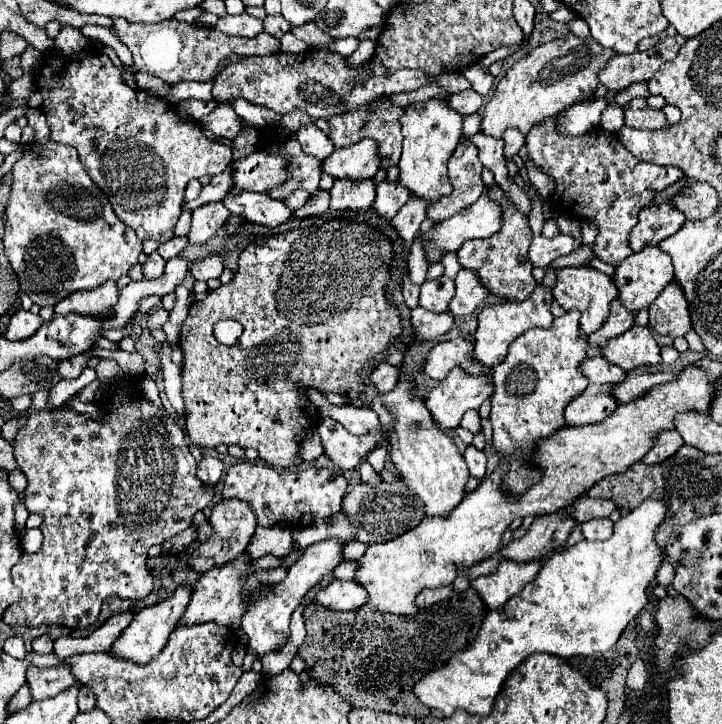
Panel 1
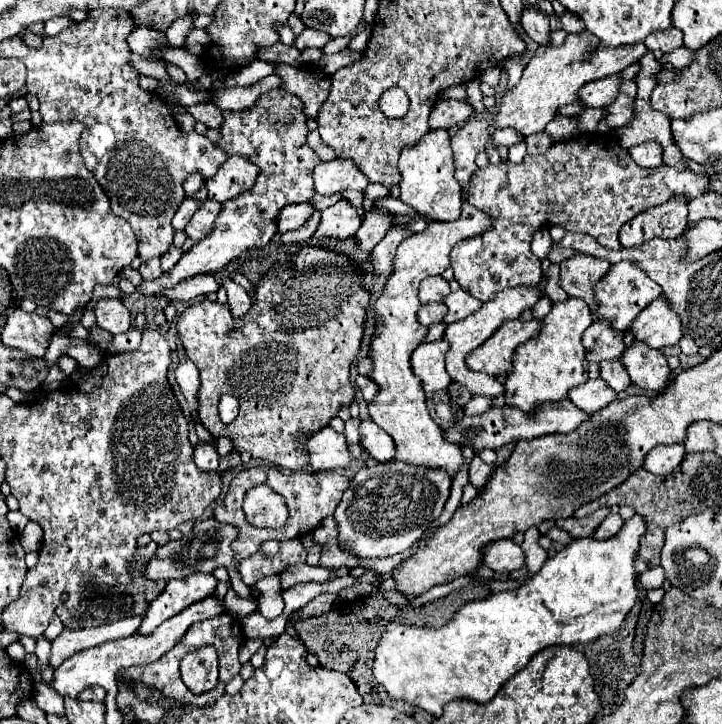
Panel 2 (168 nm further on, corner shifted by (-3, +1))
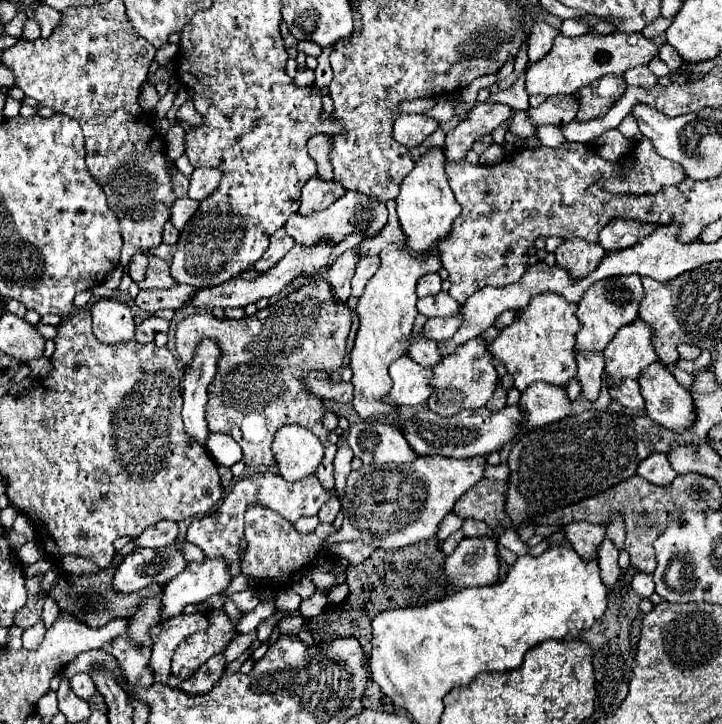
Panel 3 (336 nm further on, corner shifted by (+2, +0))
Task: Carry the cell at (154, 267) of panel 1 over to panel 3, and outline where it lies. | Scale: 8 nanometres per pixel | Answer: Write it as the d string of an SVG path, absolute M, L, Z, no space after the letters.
M139 253L135 255L135 259L129 263L129 277L135 283L141 283L145 279L145 271L147 271L147 255Z

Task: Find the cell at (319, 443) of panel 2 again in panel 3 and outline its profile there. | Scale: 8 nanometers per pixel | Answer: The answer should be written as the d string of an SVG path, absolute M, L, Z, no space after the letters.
M287 425L275 433L273 453L277 457L281 477L287 481L299 481L317 471L325 449L305 427Z

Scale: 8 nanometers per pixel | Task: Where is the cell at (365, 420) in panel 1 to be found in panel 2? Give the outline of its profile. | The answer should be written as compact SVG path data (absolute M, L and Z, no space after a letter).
M364 420L360 424L360 446L378 462L394 460L396 454L396 446L392 438L382 428L378 428L378 424L374 424L372 420Z

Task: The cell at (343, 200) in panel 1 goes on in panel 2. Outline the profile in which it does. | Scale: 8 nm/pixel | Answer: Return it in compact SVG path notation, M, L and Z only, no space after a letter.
M340 200L334 206L320 212L320 224L314 232L314 238L346 240L356 234L360 224L362 220L356 214L356 208L346 204L346 200Z

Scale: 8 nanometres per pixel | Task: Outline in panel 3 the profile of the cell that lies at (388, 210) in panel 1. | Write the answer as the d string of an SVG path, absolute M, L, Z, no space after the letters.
M353 247L345 251L341 257L337 257L335 263L325 271L325 277L331 283L331 289L335 291L335 297L339 301L347 301L351 295L351 279L355 275L359 259L361 259L359 247Z

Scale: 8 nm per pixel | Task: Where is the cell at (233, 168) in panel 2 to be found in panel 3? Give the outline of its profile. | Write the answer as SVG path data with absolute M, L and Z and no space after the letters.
M199 167L199 169L195 169L193 175L191 175L189 197L195 199L195 201L207 199L219 187L221 179L223 179L223 173L217 171L215 167Z

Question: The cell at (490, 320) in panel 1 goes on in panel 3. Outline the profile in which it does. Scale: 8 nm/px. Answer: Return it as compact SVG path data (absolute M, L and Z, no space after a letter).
M475 337L463 345L459 345L451 355L443 357L433 367L433 379L431 387L435 389L429 397L427 405L433 413L439 415L455 415L461 409L479 409L485 407L485 403L491 399L491 395L497 389L497 369L493 363L493 355L487 347L487 341L483 337Z

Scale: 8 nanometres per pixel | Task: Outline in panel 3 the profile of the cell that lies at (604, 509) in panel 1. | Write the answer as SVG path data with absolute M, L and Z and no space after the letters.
M569 523L561 529L567 537L567 541L571 543L571 547L583 557L583 559L591 559L597 557L597 547L601 543L601 539L605 537L605 525L597 525L597 523Z

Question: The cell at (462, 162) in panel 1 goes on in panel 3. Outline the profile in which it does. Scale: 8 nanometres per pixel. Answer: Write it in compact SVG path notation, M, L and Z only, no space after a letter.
M477 103L459 125L447 133L445 137L445 157L449 163L461 163L467 151L473 147L477 139L489 135L495 127L499 127L511 115L509 105L501 103Z

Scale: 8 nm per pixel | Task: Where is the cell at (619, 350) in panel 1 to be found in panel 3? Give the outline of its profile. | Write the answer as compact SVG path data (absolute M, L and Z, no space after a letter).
M655 361L641 371L637 379L641 387L641 395L645 399L647 415L659 425L679 433L693 423L693 403L687 389L683 389L671 371Z

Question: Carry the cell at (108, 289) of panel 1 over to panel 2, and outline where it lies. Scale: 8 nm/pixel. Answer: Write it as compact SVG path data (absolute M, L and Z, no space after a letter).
M118 298L100 300L94 306L94 312L96 312L98 326L102 330L108 330L110 334L122 334L132 328L132 316Z

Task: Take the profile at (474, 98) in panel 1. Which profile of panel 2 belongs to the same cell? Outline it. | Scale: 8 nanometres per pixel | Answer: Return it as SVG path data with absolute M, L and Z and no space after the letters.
M438 100L432 108L430 118L428 118L428 126L430 126L430 130L436 130L436 128L448 130L450 126L464 124L464 120L468 120L472 116L472 112L474 112L474 108L466 102Z

